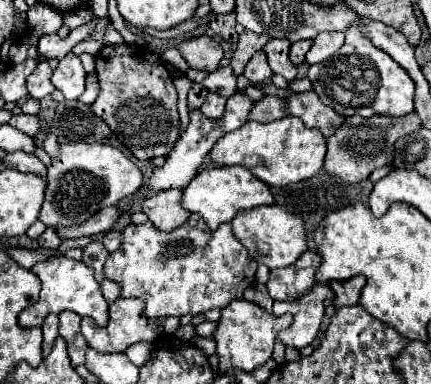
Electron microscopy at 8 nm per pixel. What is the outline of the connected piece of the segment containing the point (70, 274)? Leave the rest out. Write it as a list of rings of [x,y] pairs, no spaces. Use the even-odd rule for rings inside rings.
[[[54,256],[50,260],[44,260],[44,262],[38,262],[32,272],[42,280],[42,292],[40,292],[40,300],[38,304],[26,308],[20,316],[18,316],[18,322],[24,326],[24,328],[32,328],[32,326],[42,326],[44,318],[54,312],[54,314],[60,314],[64,310],[72,310],[76,312],[78,316],[86,318],[94,318],[98,326],[106,326],[108,324],[108,302],[104,300],[102,296],[102,288],[100,284],[96,282],[94,278],[94,270],[90,266],[86,266],[84,262],[76,262],[76,260],[70,260],[66,256]]]

